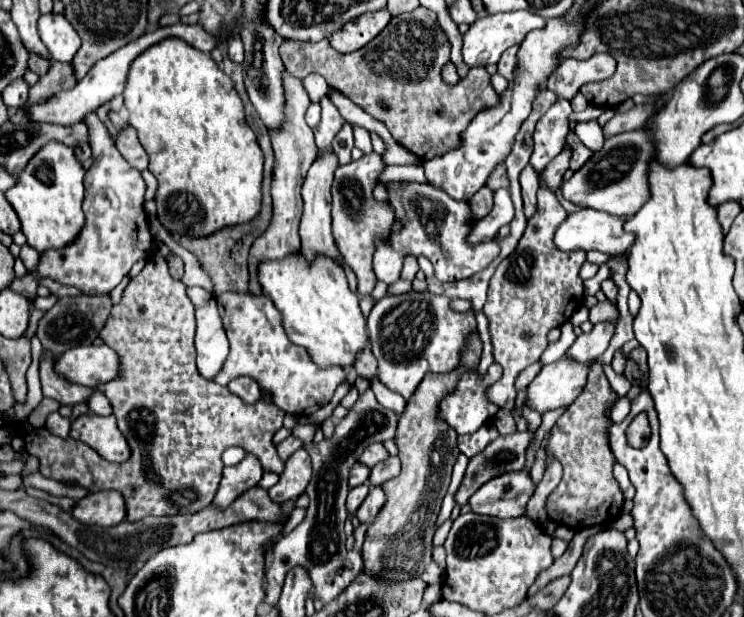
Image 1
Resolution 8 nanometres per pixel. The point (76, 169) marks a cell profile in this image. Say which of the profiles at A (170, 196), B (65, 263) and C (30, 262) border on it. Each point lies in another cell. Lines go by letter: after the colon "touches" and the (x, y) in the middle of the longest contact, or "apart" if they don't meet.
A: apart
B: touches (83, 224)
C: touches (34, 249)

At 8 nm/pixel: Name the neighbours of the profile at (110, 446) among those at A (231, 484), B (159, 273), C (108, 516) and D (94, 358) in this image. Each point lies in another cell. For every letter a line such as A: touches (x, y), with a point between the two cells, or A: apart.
A: apart
B: touches (99, 453)
C: apart
D: apart

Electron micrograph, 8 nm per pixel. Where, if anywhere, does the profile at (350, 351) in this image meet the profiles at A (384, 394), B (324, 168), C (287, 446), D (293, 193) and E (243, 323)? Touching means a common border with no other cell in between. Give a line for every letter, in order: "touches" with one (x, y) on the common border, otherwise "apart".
A: apart
B: touches (316, 257)
C: apart
D: touches (272, 260)
E: touches (296, 343)

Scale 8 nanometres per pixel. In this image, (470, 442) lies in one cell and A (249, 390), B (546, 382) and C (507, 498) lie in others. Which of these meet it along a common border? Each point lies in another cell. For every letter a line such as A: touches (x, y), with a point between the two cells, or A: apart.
A: apart
B: apart
C: apart

